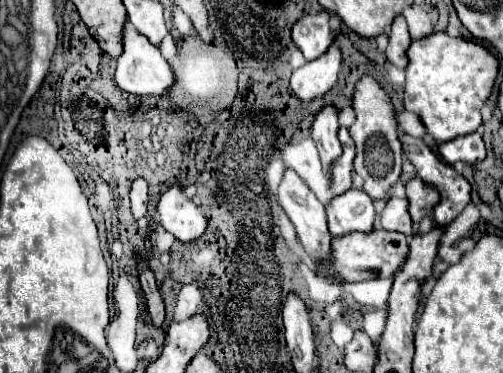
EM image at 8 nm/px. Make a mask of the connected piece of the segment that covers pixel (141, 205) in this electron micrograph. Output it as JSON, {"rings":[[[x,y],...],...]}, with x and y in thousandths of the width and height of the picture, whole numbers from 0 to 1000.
{"rings":[[[272,477],[260,499],[260,563],[264,579],[288,579],[292,568],[292,488],[284,477]]]}

